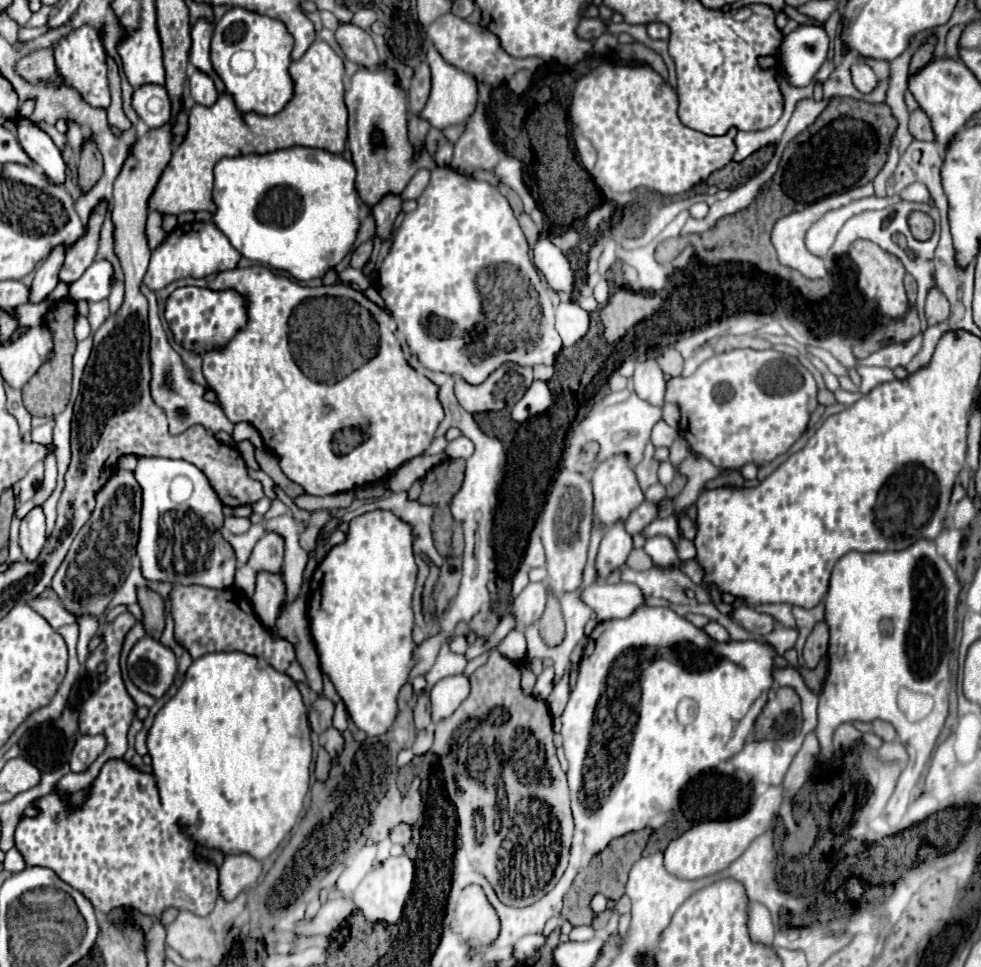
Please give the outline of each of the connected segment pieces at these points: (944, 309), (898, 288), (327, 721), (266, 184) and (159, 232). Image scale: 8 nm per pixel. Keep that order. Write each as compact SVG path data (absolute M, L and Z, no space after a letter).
M933 288L928 293L925 304L925 317L928 326L944 322L948 318L948 314L950 314L950 304L948 304L946 296L938 288Z
M856 240L850 246L850 258L858 266L858 290L878 304L882 318L900 318L908 310L906 290L904 290L904 266L896 256L884 252L880 246L868 240Z
M318 696L316 702L310 706L310 724L316 734L322 734L326 728L332 726L332 714L334 714L334 704L326 700L324 696Z
M292 146L266 154L222 158L214 166L214 212L200 212L198 220L214 222L230 244L244 256L276 270L286 270L296 280L322 278L350 252L360 226L360 202L354 190L356 168L338 154L320 148Z
M150 212L148 214L148 222L146 222L146 238L148 238L148 246L150 250L158 248L164 238L166 238L166 232L162 228L162 216L158 212Z

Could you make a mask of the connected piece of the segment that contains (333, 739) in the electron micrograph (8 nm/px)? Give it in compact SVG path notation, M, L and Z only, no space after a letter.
M330 728L330 730L326 730L320 736L320 744L330 752L330 756L338 756L340 750L342 750L342 746L344 746L344 738L342 738L342 734L338 730Z

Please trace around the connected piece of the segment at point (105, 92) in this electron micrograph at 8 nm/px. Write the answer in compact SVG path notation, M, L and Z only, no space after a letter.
M82 26L80 30L62 38L54 52L54 58L56 58L58 72L66 78L66 84L74 86L86 102L90 102L92 106L102 106L102 108L110 106L110 90L108 90L108 80L106 80L106 72L108 72L106 52L102 48L100 38L96 36L92 28Z

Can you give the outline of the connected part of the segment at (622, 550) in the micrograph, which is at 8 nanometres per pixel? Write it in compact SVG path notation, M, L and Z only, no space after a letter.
M624 522L606 530L596 556L596 578L606 580L616 568L620 568L632 550L632 538L624 530Z

